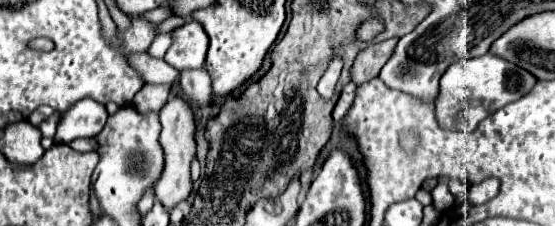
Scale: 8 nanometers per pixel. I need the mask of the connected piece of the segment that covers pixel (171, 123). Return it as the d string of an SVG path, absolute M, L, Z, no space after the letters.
M173 97L165 103L165 107L159 111L159 121L163 127L161 135L159 135L159 143L165 153L165 167L155 185L155 195L157 195L159 203L165 205L165 209L173 209L177 203L185 201L193 189L189 167L191 167L191 159L195 157L195 139L193 139L195 121L193 121L191 107L181 97Z

